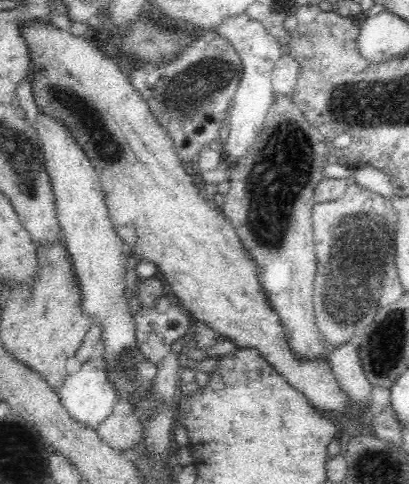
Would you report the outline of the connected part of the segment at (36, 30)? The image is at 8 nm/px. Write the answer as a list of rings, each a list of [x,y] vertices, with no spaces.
[[[50,22],[21,23],[19,32],[30,57],[24,78],[31,85],[38,111],[60,120],[68,127],[74,143],[82,147],[101,180],[115,231],[123,244],[130,248],[131,254],[156,266],[193,321],[205,323],[238,348],[260,351],[296,390],[306,395],[317,411],[348,412],[350,397],[336,383],[330,363],[324,359],[300,361],[292,353],[282,323],[258,280],[256,261],[248,254],[220,207],[214,201],[204,199],[200,180],[186,173],[182,161],[176,156],[173,140],[156,123],[147,103],[118,63],[96,47],[91,39],[76,38]]]

